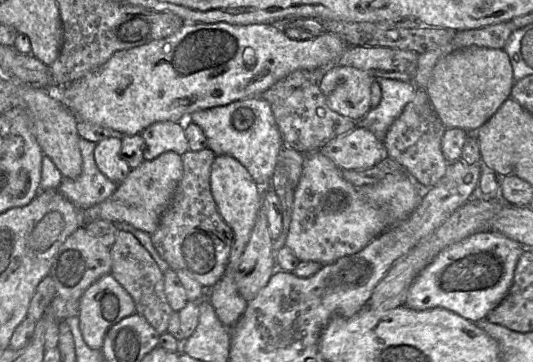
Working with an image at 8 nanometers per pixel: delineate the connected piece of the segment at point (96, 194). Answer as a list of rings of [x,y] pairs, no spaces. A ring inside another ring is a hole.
[[[79,139],[82,156],[82,171],[75,179],[62,179],[58,190],[80,209],[90,208],[110,197],[117,184],[98,169],[94,160],[96,143]]]

